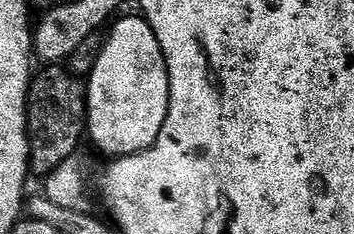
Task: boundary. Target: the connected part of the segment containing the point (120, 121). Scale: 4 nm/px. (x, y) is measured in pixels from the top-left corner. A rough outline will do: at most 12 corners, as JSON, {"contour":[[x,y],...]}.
{"contour":[[145,17],[109,26],[85,82],[88,141],[152,144],[170,106]]}

